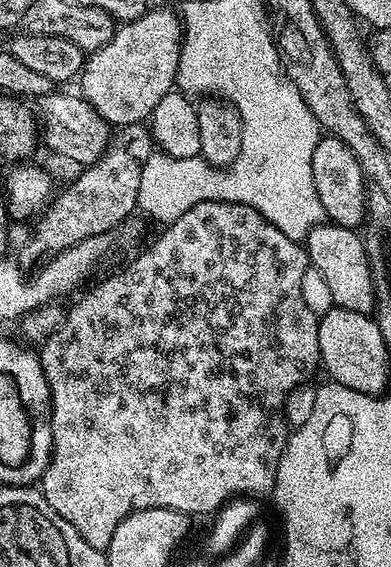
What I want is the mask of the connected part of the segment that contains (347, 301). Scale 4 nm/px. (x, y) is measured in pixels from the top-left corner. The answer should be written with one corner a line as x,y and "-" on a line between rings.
324,221
312,229
306,237
305,246
310,266
323,278
331,303
362,315
371,315
375,310
375,281
371,266
363,248
363,236
358,230
349,227
336,227

